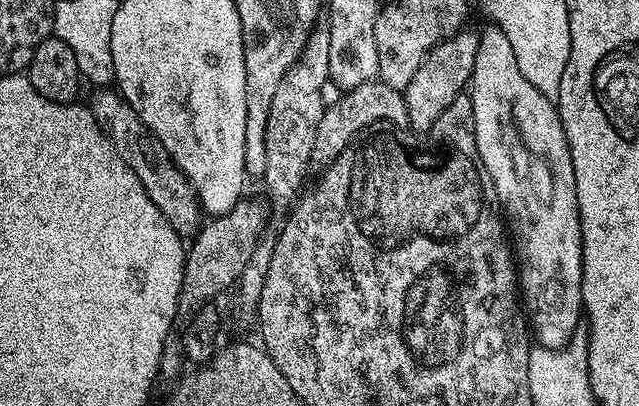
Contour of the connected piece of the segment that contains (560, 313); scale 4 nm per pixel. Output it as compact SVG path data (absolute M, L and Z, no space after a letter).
M488 23L485 29L479 30L480 42L478 43L478 55L474 55L474 71L470 82L470 96L474 107L474 139L478 147L478 155L494 183L496 199L500 202L503 216L506 218L507 228L510 230L510 241L514 246L514 260L518 266L518 292L522 298L523 308L526 310L526 320L541 346L545 349L561 349L574 335L574 331L582 324L582 235L580 234L580 208L578 207L578 195L574 183L574 163L570 159L570 147L566 139L566 131L560 122L560 110L556 108L553 98L542 95L530 79L518 71L518 59L514 59L514 50L510 47L510 39L495 23Z

